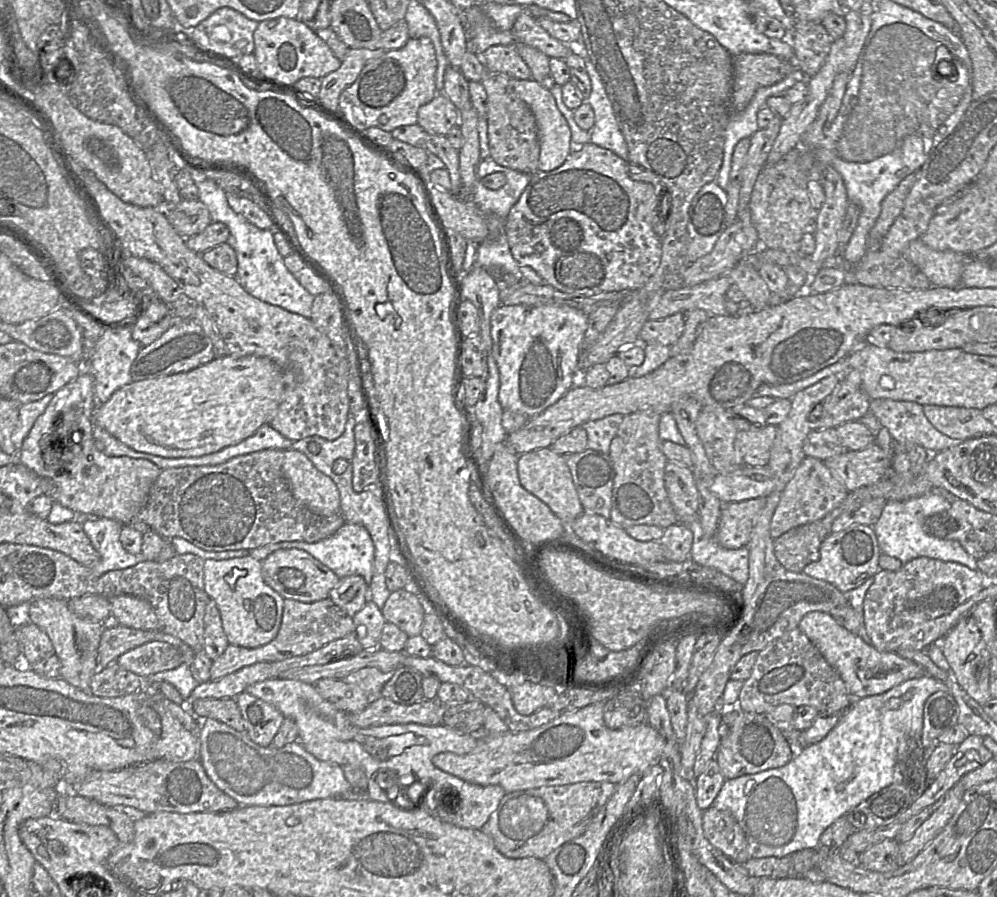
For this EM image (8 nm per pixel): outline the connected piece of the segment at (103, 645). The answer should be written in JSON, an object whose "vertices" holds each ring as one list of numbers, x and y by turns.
{"vertices":[[117,624,104,628,97,654,98,669,114,663,129,650,155,640,157,630,139,630]]}

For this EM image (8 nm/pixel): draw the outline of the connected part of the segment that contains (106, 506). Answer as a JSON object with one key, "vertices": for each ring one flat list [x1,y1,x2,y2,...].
{"vertices":[[82,372,54,393,17,451,17,461,33,471,40,464,50,472,56,472,56,477,51,479,54,491,49,495,54,502,76,513,129,524,145,506,151,487,162,470,148,460,108,457,98,451,93,434,93,414,97,406,94,378,89,372]]}

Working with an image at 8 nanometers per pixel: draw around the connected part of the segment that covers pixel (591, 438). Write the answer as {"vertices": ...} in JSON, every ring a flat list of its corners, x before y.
{"vertices":[[616,413,582,425,587,432,587,448,609,454,610,444,616,435,624,415]]}

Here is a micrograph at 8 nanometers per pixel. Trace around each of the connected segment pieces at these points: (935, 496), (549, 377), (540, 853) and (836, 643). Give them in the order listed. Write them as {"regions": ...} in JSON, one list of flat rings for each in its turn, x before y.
{"regions":[[[933,489,920,497,887,502,879,519,872,526,881,553,899,559,903,565,918,557,928,557,956,562,972,570,978,570,978,560,968,554,958,541,937,538,925,530,925,521,950,509,951,503,956,499,958,498,945,489]],[[500,304,491,314,493,356,499,370,498,400,503,410,511,410,532,418,557,402,579,380,580,345,588,325,588,315,565,304,541,306]],[[579,782,506,793,481,830,508,858,535,857,544,860,555,849,585,832,616,787,611,782]],[[809,612,801,619,798,629,810,639,839,674,852,700,883,694,907,680,927,675,921,666,899,656,896,652,881,652,872,644,867,644,858,634,837,623,829,613]]]}

